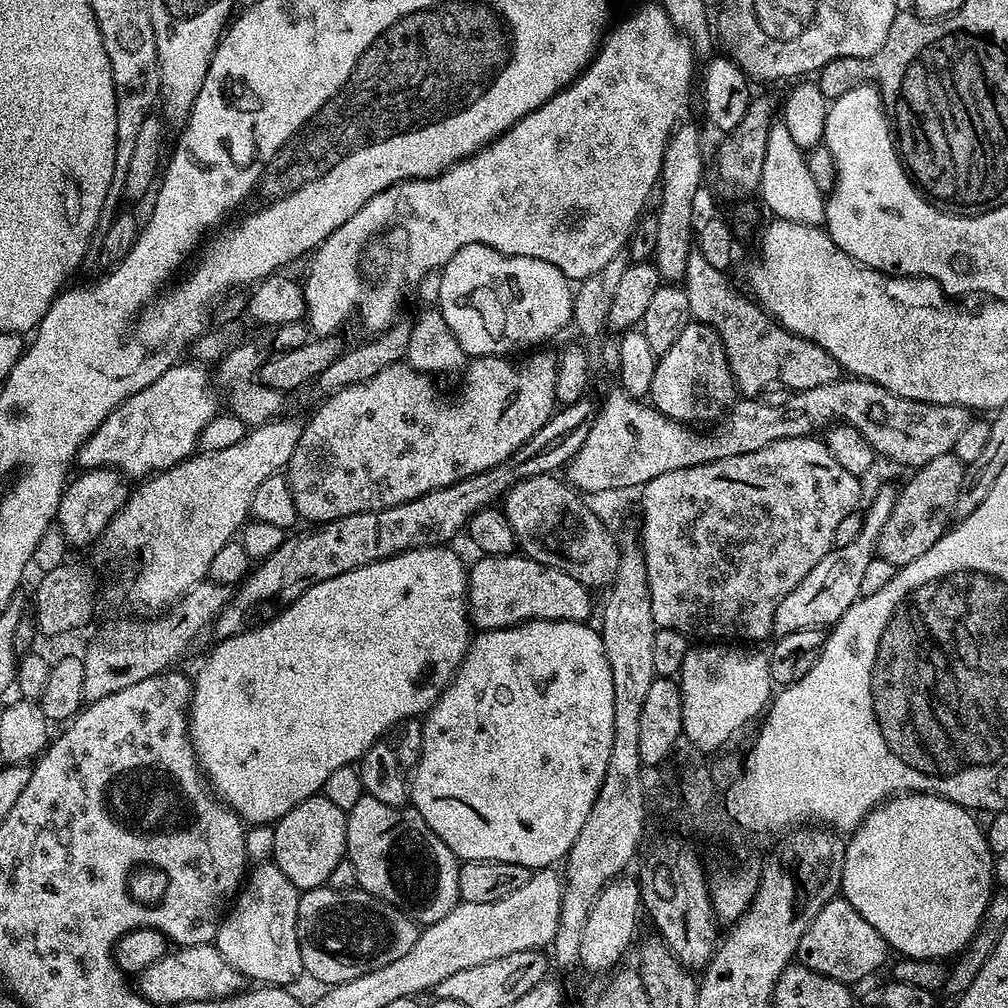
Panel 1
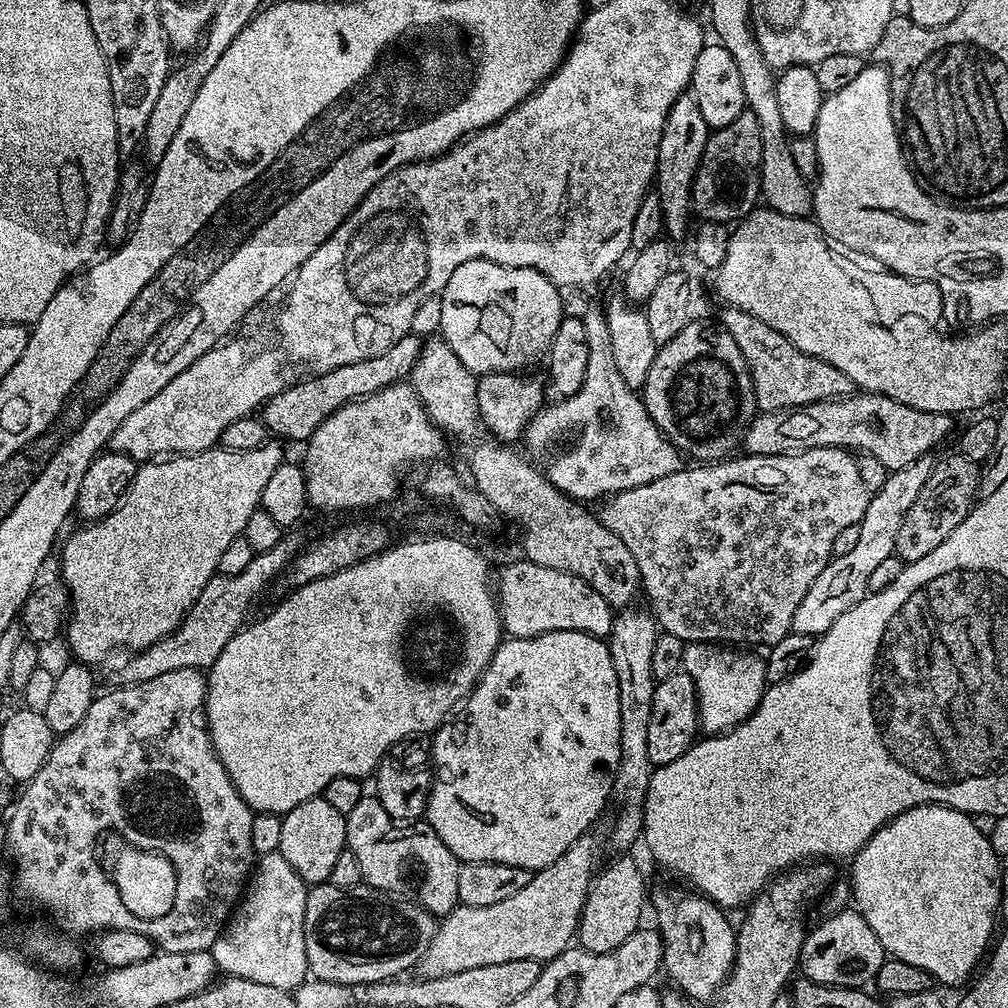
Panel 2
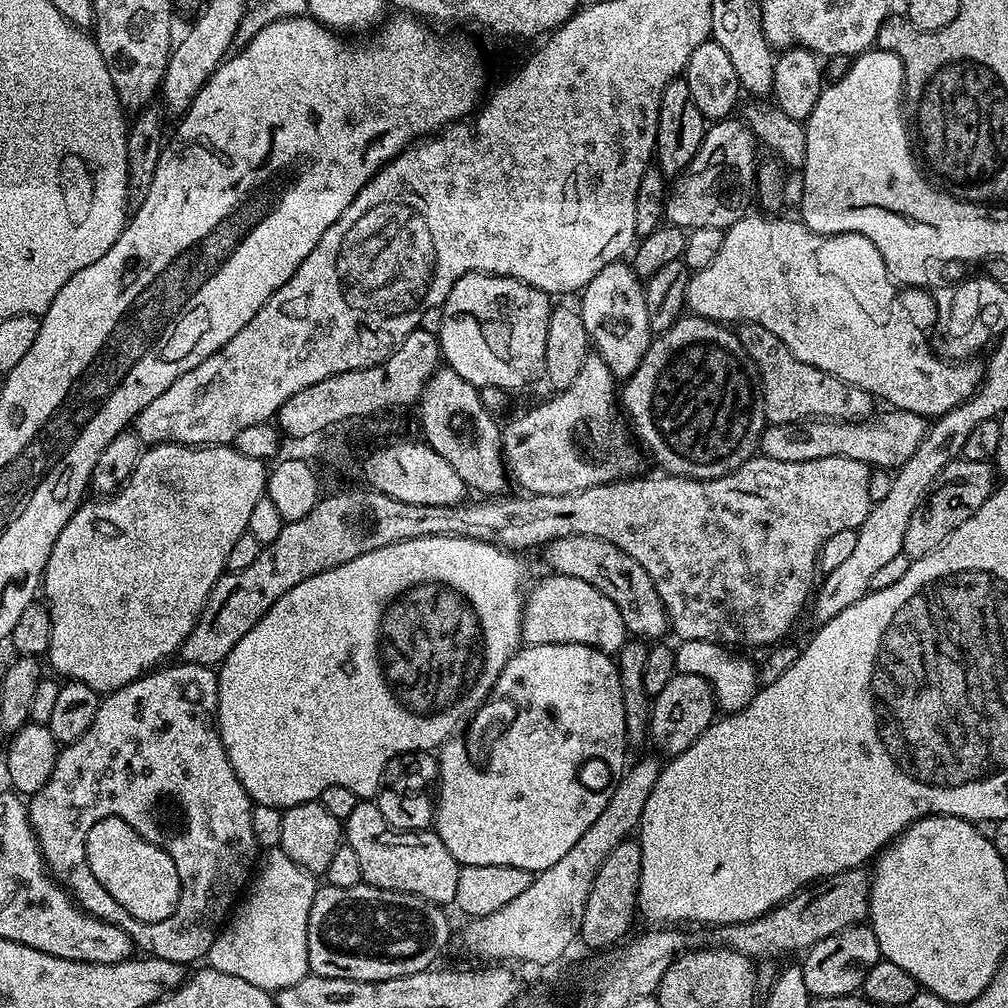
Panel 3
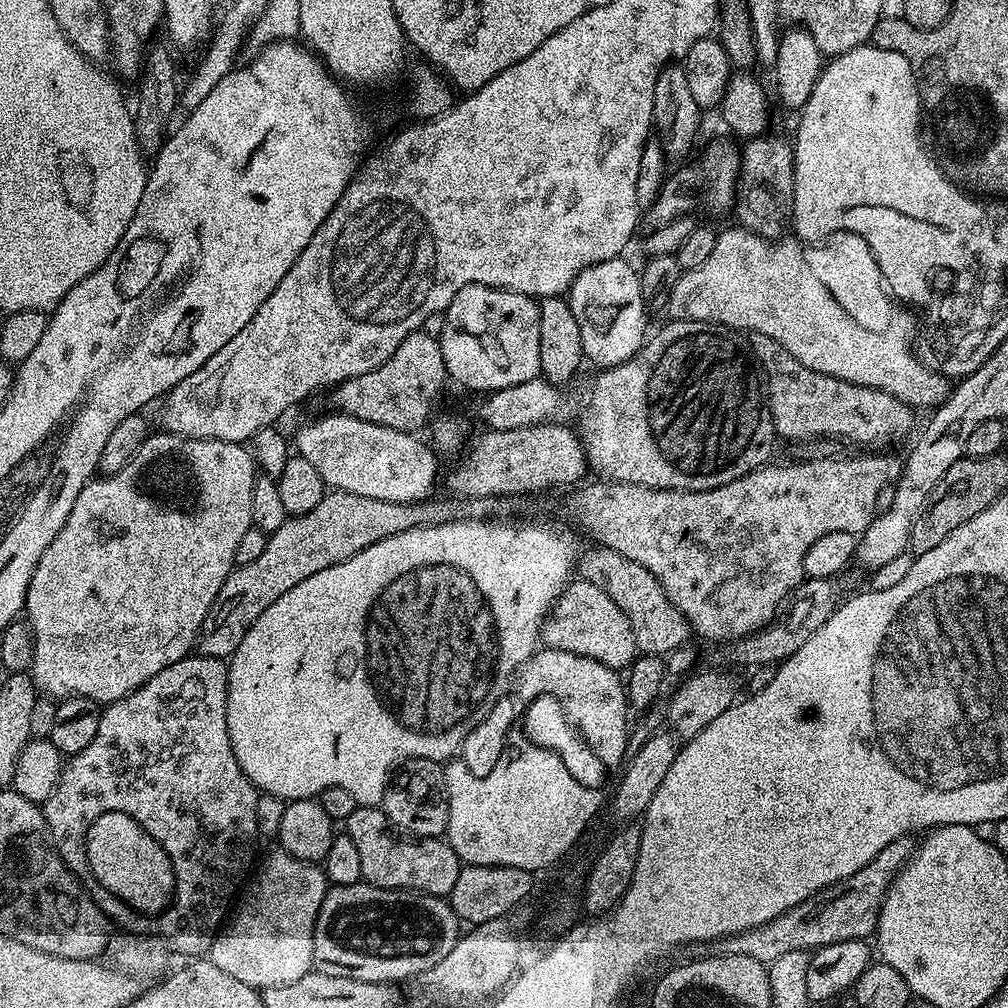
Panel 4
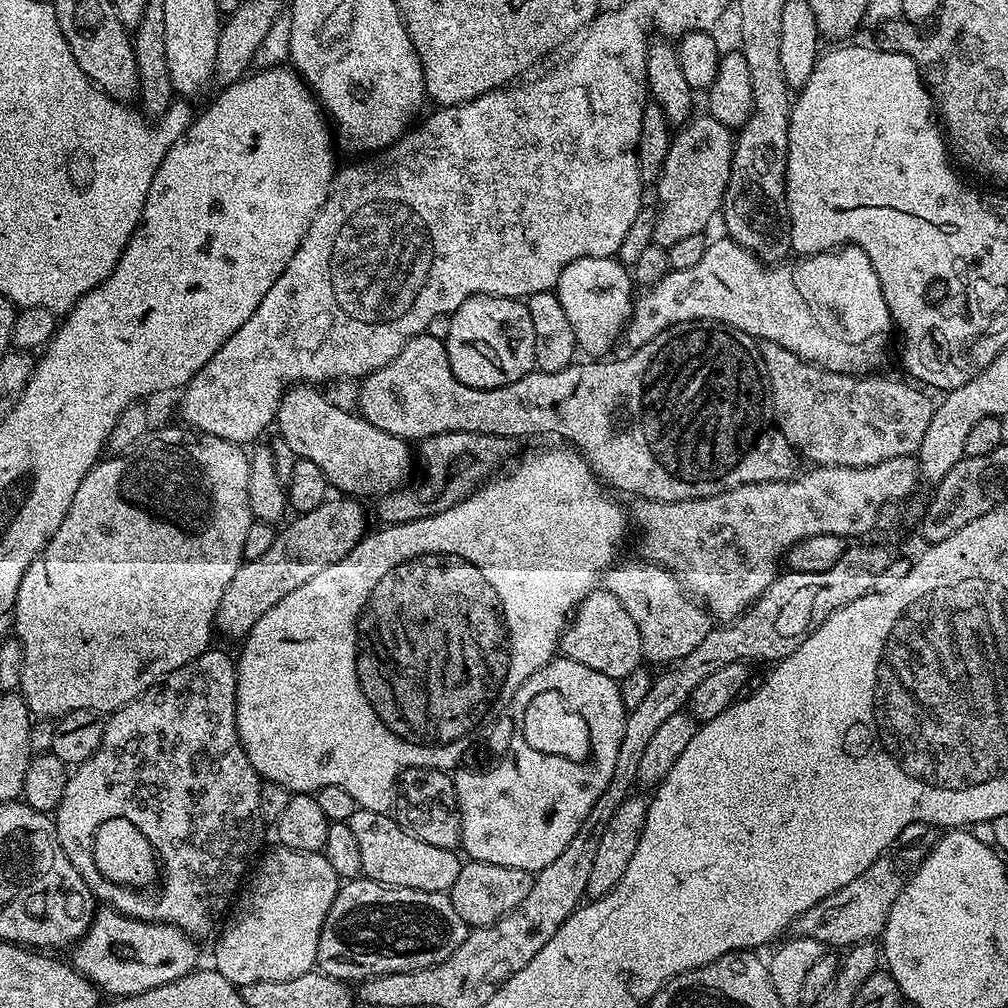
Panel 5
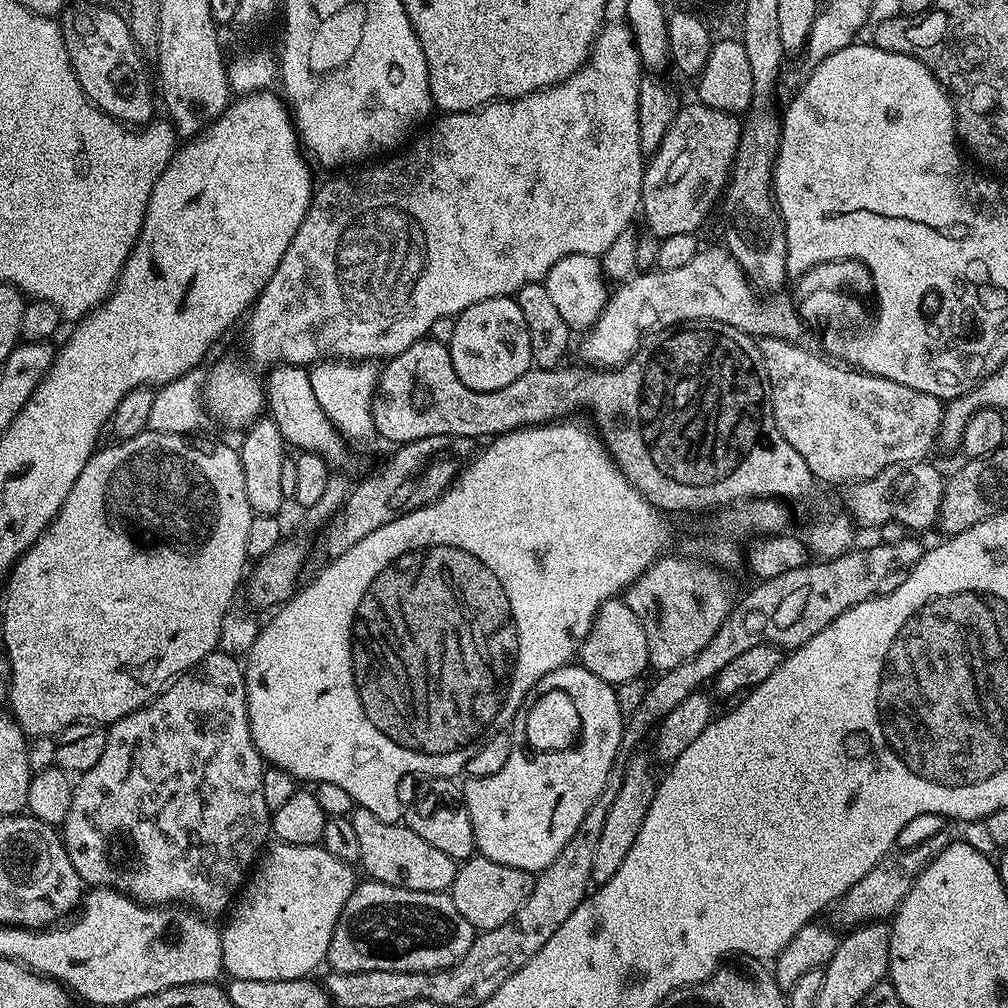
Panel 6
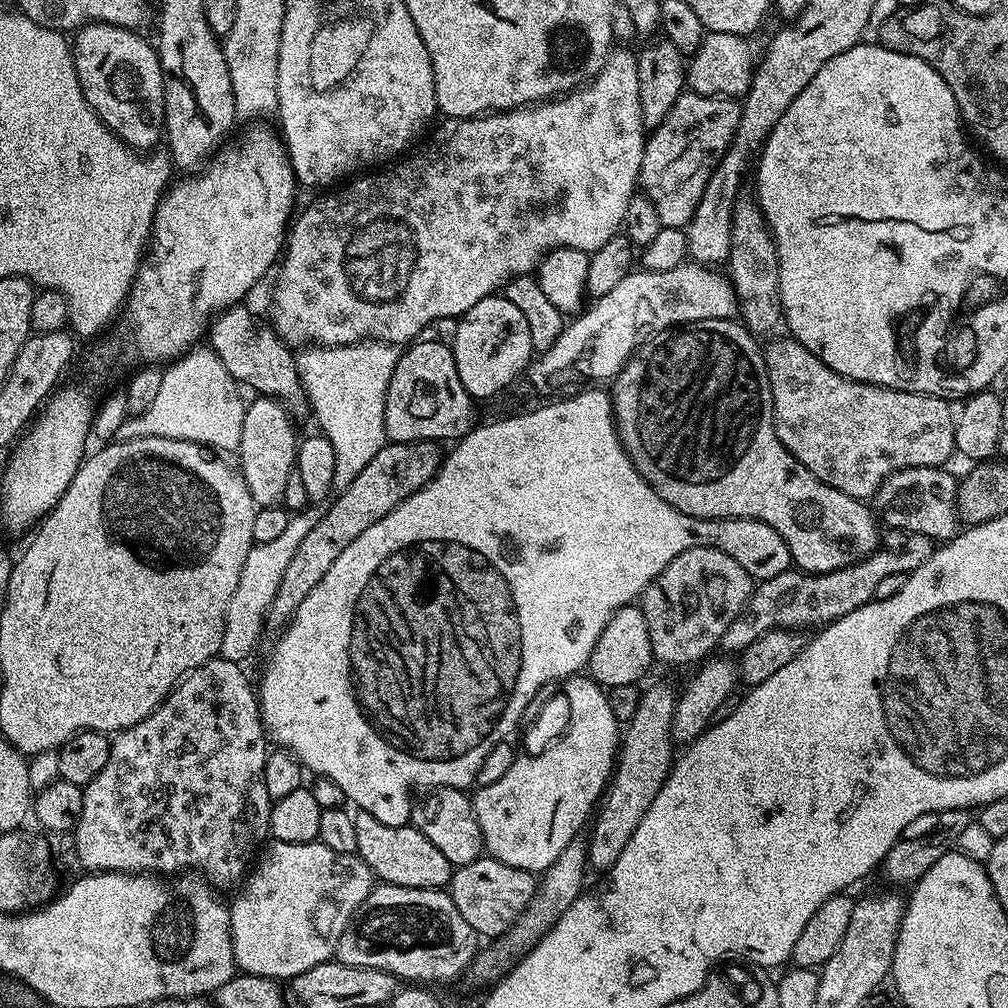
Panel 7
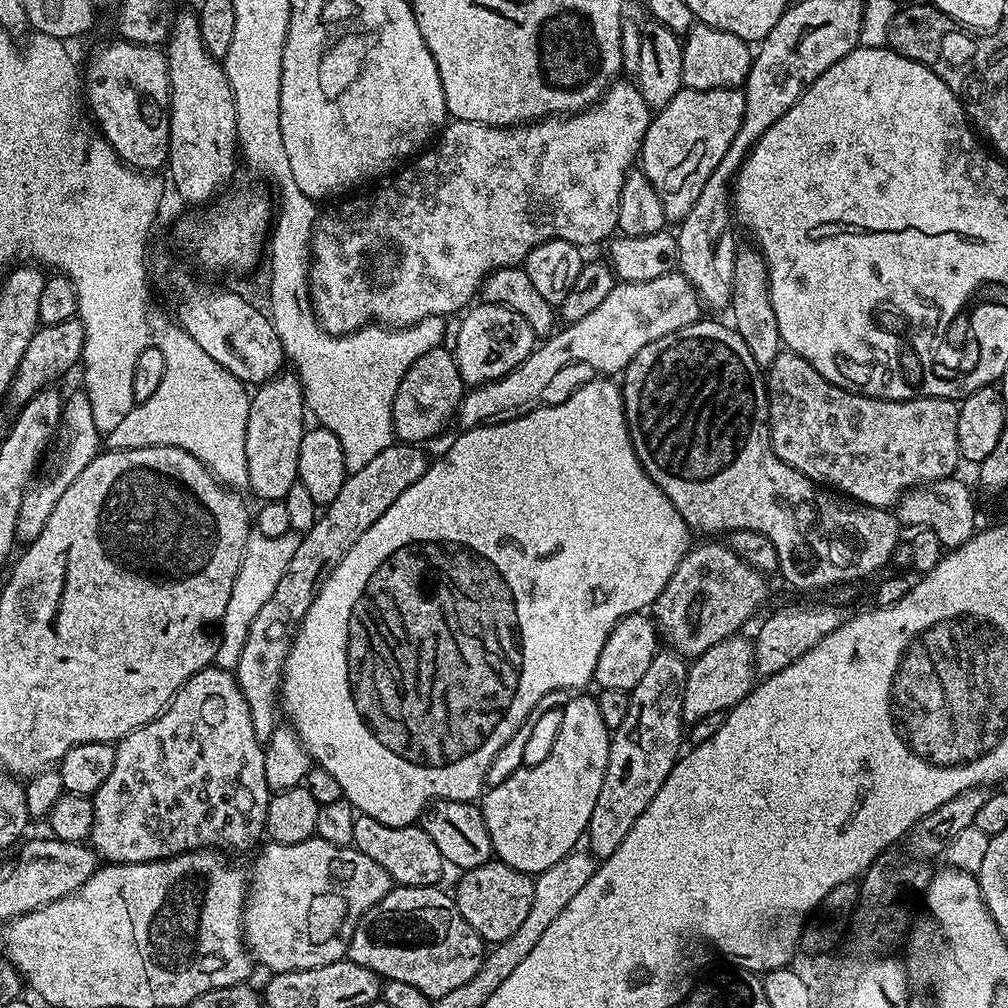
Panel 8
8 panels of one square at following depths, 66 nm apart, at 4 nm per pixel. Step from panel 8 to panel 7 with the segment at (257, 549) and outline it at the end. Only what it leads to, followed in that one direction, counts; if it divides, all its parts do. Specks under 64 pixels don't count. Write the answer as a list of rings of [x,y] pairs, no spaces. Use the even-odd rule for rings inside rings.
[[[313,503],[289,519],[282,538],[277,538],[274,542],[253,543],[250,554],[246,554],[246,562],[242,562],[242,578],[238,578],[238,586],[234,586],[234,594],[230,594],[230,602],[226,606],[220,647],[220,656],[223,659],[244,662],[244,659],[255,650],[260,635],[266,632],[268,608],[274,602],[278,582],[282,582],[286,566],[290,566],[290,558],[294,558],[302,538],[306,538],[306,534],[310,534],[310,530],[314,530],[314,526],[322,522],[322,514],[326,514],[327,509],[327,503]]]

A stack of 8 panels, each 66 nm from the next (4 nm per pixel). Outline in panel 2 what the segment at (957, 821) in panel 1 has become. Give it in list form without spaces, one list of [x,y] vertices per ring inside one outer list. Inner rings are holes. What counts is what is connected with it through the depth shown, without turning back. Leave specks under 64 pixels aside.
[[[919,804],[907,808],[890,823],[883,824],[868,839],[866,846],[851,857],[850,864],[850,896],[855,911],[870,922],[870,930],[878,934],[878,942],[882,942],[891,959],[910,962],[910,966],[926,970],[937,985],[967,985],[973,979],[997,931],[1002,860],[994,854],[988,837],[977,831],[969,813],[944,804]]]

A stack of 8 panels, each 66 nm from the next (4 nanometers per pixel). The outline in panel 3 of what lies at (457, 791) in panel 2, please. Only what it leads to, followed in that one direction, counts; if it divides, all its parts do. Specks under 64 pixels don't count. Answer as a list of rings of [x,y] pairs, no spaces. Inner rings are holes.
[[[529,644],[517,648],[516,653],[508,659],[498,678],[495,691],[513,703],[516,708],[516,717],[491,741],[490,751],[486,756],[488,765],[485,766],[484,772],[472,765],[475,764],[473,757],[469,756],[463,739],[453,738],[440,745],[438,749],[438,795],[434,800],[434,831],[438,838],[442,838],[446,850],[450,850],[452,857],[462,866],[465,864],[470,866],[518,866],[533,874],[544,872],[550,866],[554,866],[554,862],[558,862],[558,858],[564,857],[566,850],[570,850],[570,846],[574,846],[574,843],[572,840],[528,840],[528,828],[532,828],[532,820],[536,820],[536,828],[548,828],[548,820],[552,820],[552,824],[572,824],[572,820],[564,820],[564,816],[568,816],[568,812],[572,812],[572,808],[598,808],[601,811],[604,809],[609,793],[587,789],[580,781],[578,773],[585,760],[600,759],[609,764],[610,770],[614,774],[625,771],[624,751],[629,751],[630,745],[626,730],[626,706],[622,706],[620,670],[617,661],[609,653],[598,650],[594,646],[586,646],[585,644]]]

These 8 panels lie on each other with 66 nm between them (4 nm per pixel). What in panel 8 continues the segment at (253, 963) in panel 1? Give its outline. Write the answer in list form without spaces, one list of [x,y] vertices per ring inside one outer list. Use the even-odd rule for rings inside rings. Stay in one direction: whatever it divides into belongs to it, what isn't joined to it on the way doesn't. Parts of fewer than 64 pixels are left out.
[[[313,838],[293,844],[268,842],[256,854],[256,861],[253,862],[252,868],[250,867],[248,895],[244,901],[244,942],[248,946],[249,953],[254,957],[255,963],[257,965],[265,964],[269,968],[267,971],[272,974],[293,972],[294,970],[310,970],[314,966],[326,966],[330,962],[345,959],[352,941],[352,931],[355,930],[358,921],[364,917],[366,910],[370,910],[379,900],[386,898],[386,894],[392,891],[394,887],[394,881],[390,878],[390,874],[386,874],[386,870],[382,870],[382,866],[378,866],[378,862],[366,858],[366,854],[362,854],[354,846],[343,848],[342,846],[334,846],[334,842]]]

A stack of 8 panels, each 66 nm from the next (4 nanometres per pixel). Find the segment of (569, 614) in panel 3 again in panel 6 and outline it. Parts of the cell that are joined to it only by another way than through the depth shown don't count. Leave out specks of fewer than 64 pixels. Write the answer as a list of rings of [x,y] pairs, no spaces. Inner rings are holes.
[[[613,598],[601,604],[586,638],[579,641],[578,662],[583,668],[590,670],[590,674],[598,674],[598,678],[602,678],[613,686],[622,682],[639,680],[645,675],[644,671],[649,671],[646,630],[642,630],[642,622],[638,622],[638,614],[634,614],[634,610],[630,610],[630,606],[624,603],[623,599]]]

